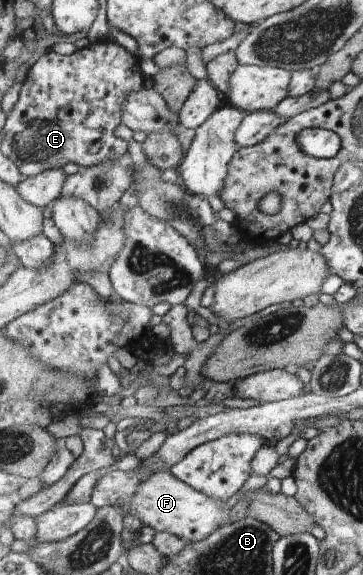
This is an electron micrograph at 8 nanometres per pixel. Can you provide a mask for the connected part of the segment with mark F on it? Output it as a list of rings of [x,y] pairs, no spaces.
[[[160,470],[142,482],[136,496],[132,498],[130,508],[140,516],[144,524],[158,532],[170,532],[188,543],[206,540],[216,530],[232,522],[232,510],[226,508],[226,501],[198,492],[193,486],[174,476],[171,470]]]

